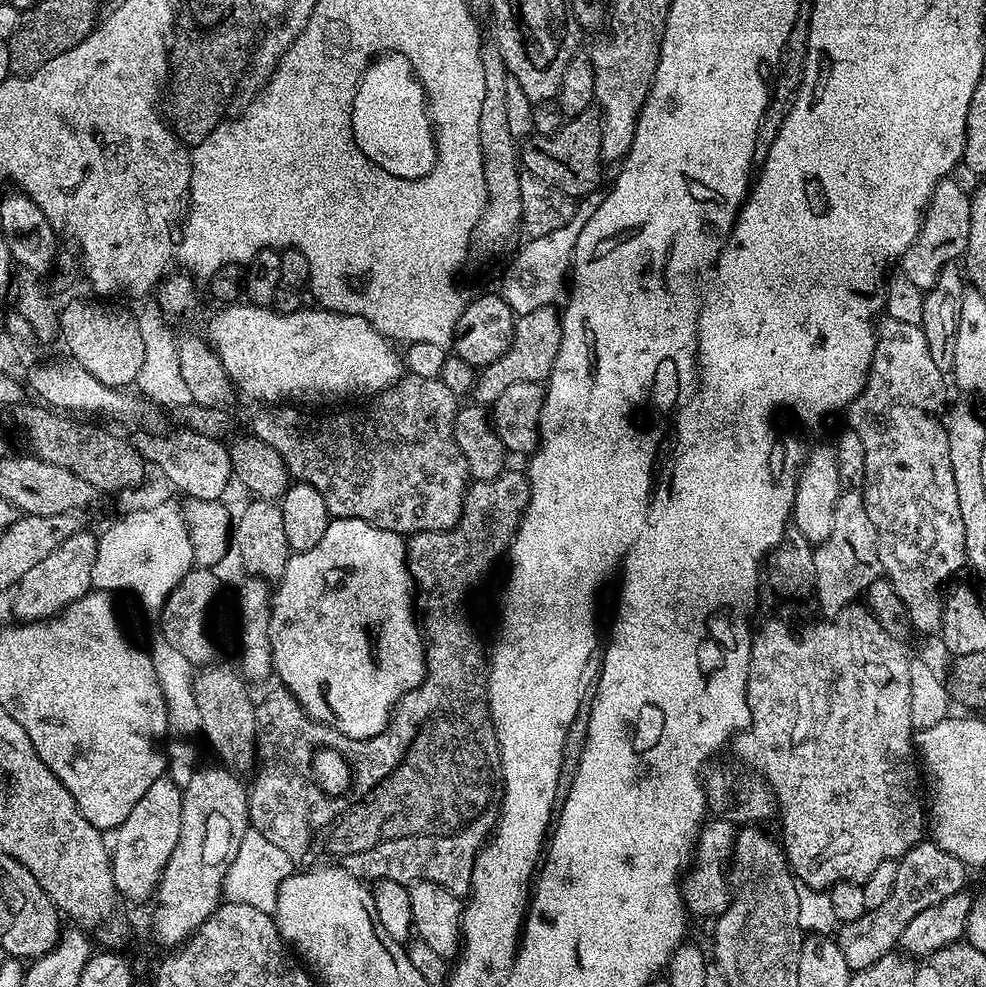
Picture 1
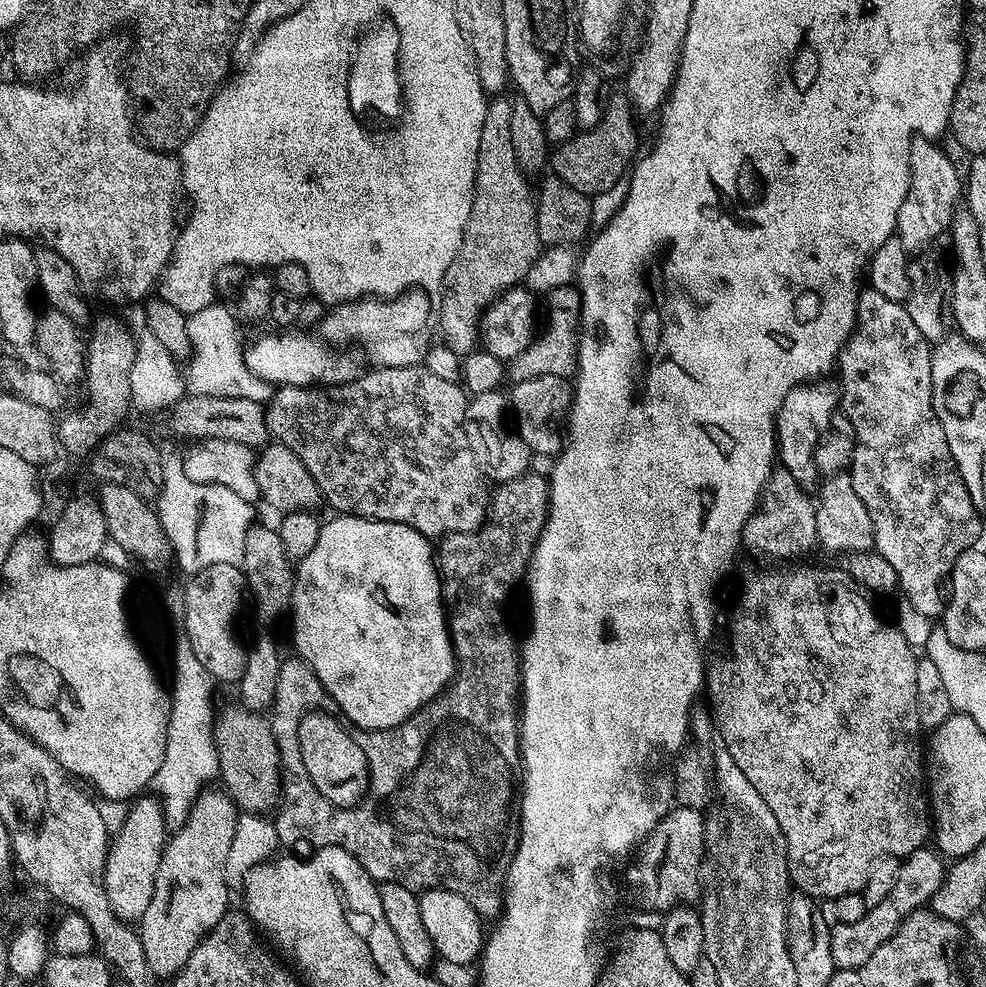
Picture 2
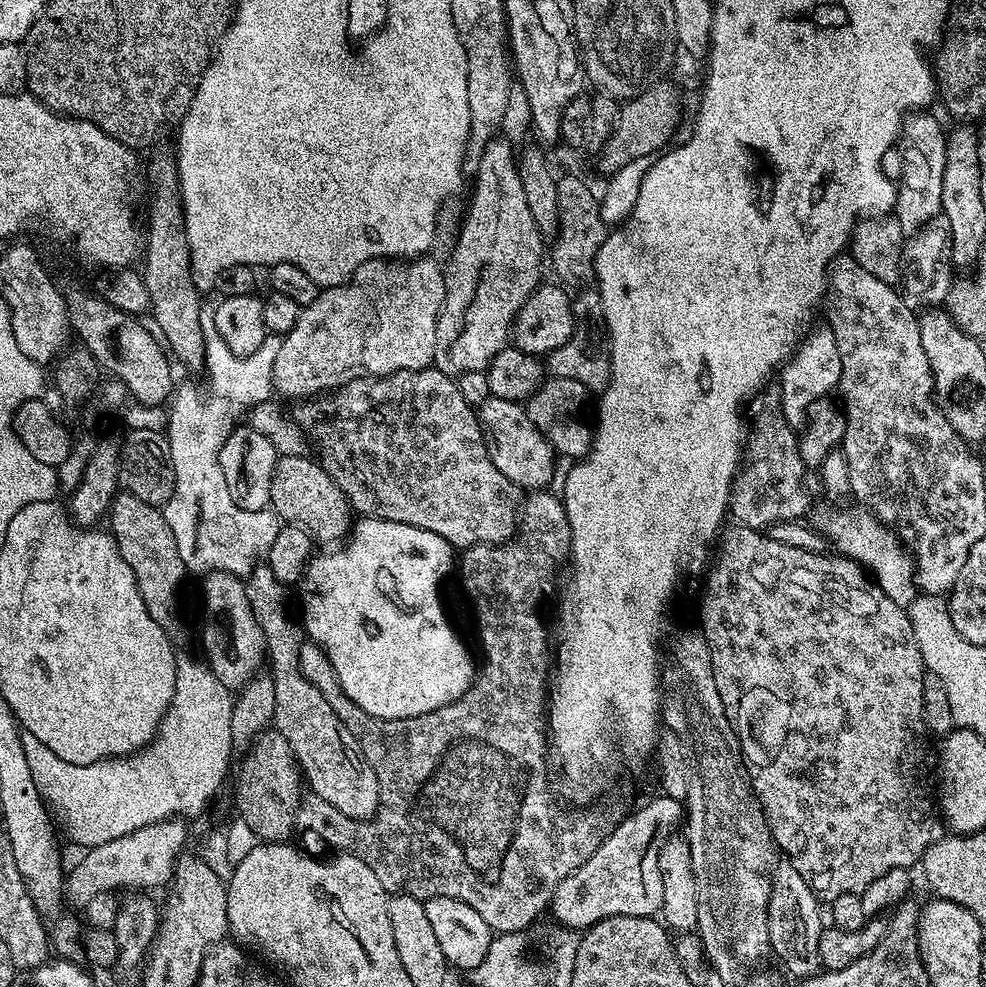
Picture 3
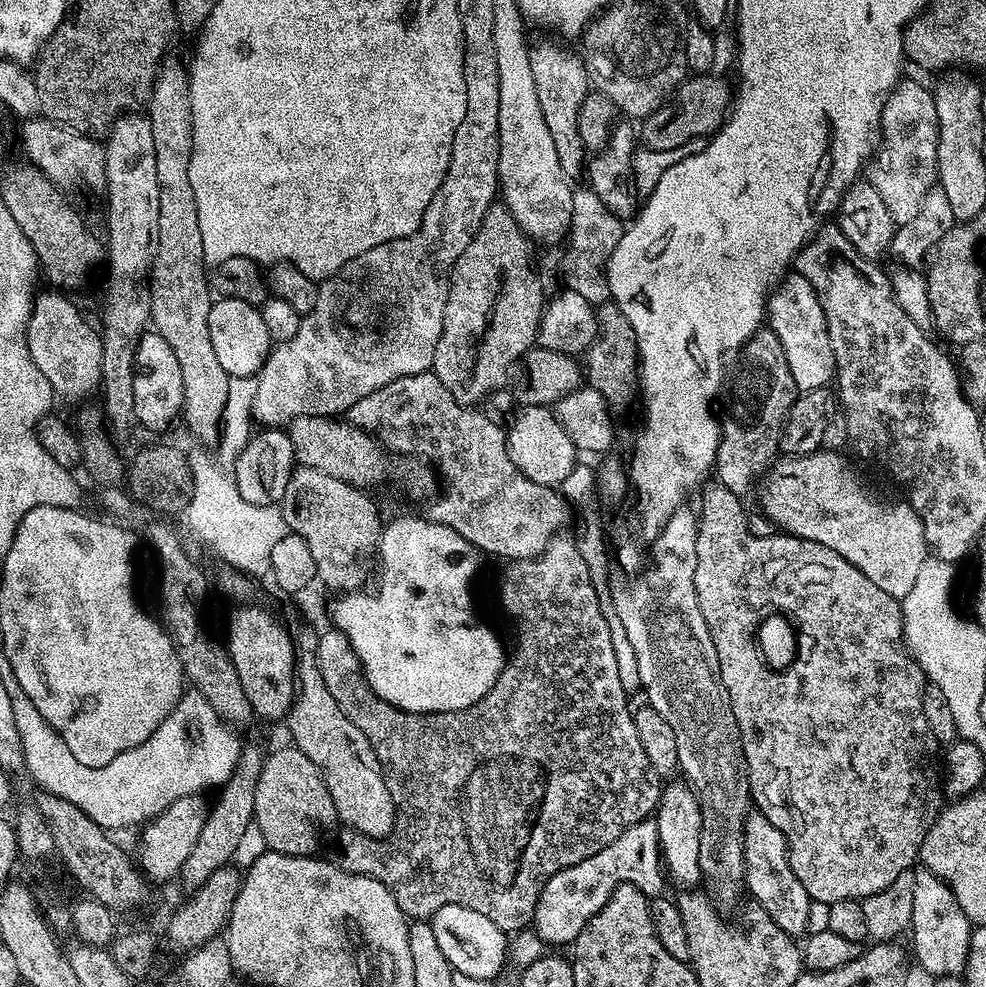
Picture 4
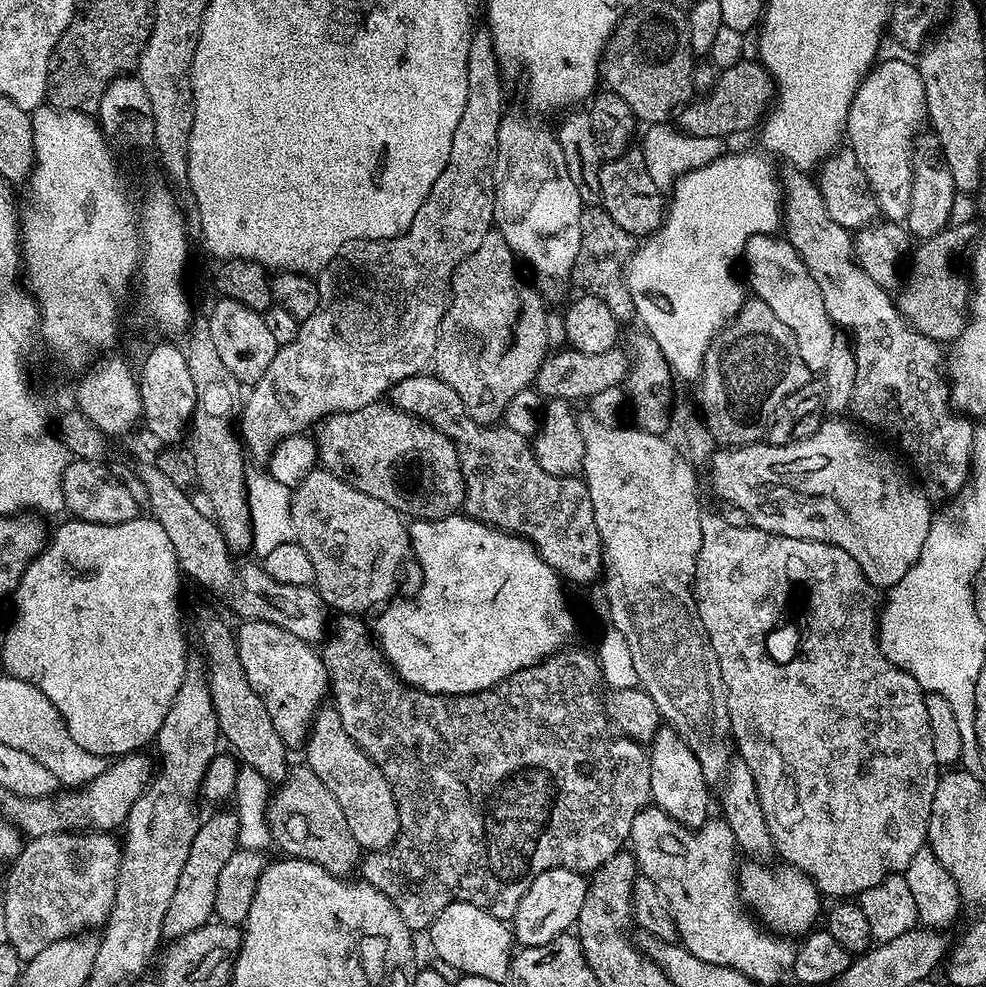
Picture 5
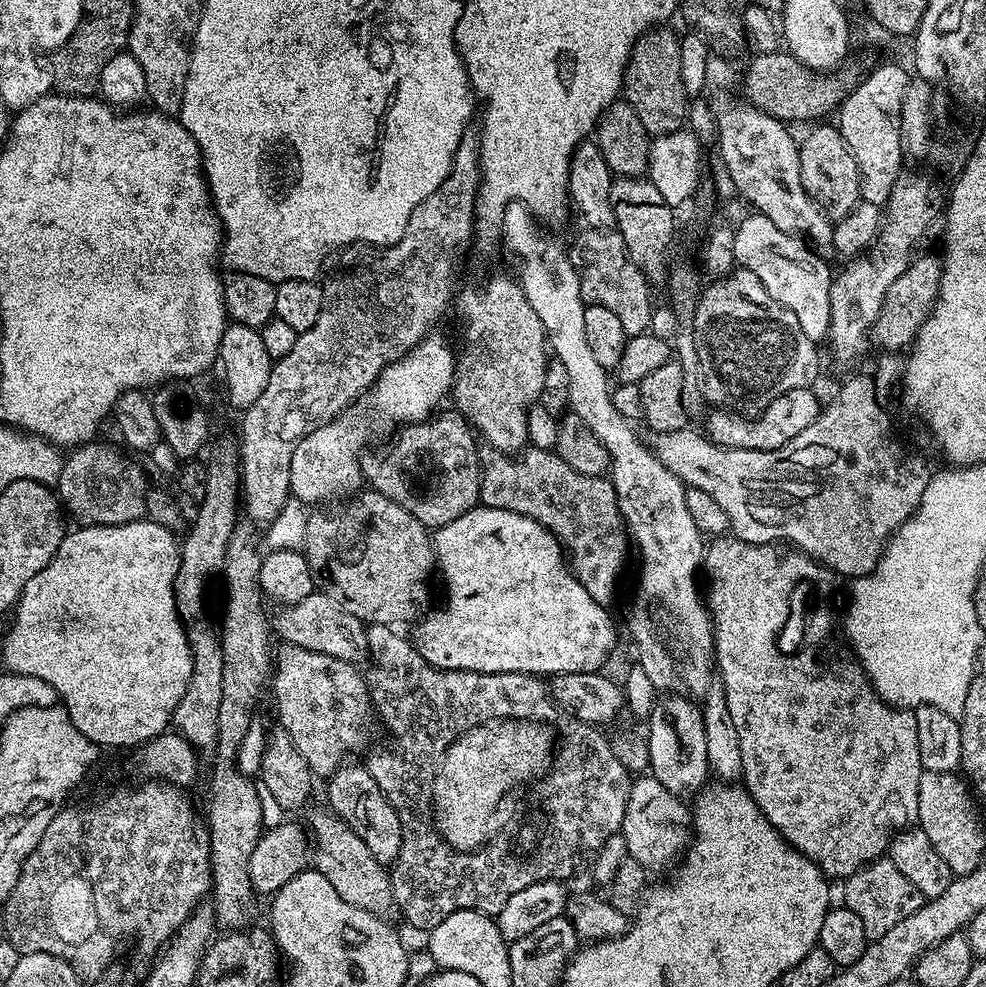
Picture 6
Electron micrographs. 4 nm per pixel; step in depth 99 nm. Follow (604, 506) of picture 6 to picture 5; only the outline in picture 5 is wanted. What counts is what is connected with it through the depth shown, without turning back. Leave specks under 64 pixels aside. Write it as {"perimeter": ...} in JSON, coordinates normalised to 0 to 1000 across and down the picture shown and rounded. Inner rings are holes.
{"perimeter":[[[441,379],[412,383],[396,394],[397,401],[397,408],[401,413],[430,426],[448,440],[452,440],[452,444],[456,444],[461,450],[471,485],[470,522],[487,527],[499,535],[518,539],[520,543],[530,543],[537,551],[544,554],[544,560],[573,589],[581,588],[584,592],[596,592],[603,584],[605,587],[610,583],[611,560],[609,542],[602,529],[602,513],[598,509],[596,493],[592,491],[587,481],[554,480],[554,476],[546,472],[537,443],[521,440],[521,436],[510,432],[496,432],[478,426],[468,410],[465,399],[460,399],[460,395],[456,395],[456,391],[452,391],[452,387]]]}

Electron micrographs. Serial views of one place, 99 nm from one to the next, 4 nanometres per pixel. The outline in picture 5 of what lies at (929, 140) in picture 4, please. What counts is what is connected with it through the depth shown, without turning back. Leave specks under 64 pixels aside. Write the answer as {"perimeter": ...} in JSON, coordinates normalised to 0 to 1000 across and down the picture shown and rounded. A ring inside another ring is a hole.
{"perimeter":[[[896,61],[877,77],[868,93],[860,112],[858,142],[870,160],[870,168],[874,168],[874,176],[878,176],[878,184],[882,184],[891,218],[901,225],[917,225],[923,217],[925,148],[941,111],[939,91],[926,62]]]}

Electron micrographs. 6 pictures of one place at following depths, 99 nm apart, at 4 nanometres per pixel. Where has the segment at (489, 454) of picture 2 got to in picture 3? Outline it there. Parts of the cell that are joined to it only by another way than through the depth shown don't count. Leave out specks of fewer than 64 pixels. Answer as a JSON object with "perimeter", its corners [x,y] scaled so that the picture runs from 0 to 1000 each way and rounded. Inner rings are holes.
{"perimeter":[[[499,401],[486,410],[485,425],[491,439],[491,450],[501,472],[513,480],[517,488],[521,488],[528,496],[552,496],[559,491],[556,489],[564,478],[565,459],[561,458],[558,448],[554,448],[542,428],[538,428],[535,414],[530,408]]]}

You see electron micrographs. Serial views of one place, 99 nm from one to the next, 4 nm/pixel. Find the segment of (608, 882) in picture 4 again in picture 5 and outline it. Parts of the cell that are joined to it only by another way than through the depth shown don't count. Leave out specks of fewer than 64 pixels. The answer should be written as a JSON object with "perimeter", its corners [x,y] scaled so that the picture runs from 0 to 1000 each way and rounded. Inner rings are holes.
{"perimeter":[[[583,879],[554,881],[538,894],[538,902],[529,906],[523,925],[518,930],[517,940],[524,957],[537,960],[550,958],[563,948],[571,948],[583,937],[590,914],[596,905],[597,893]]]}

